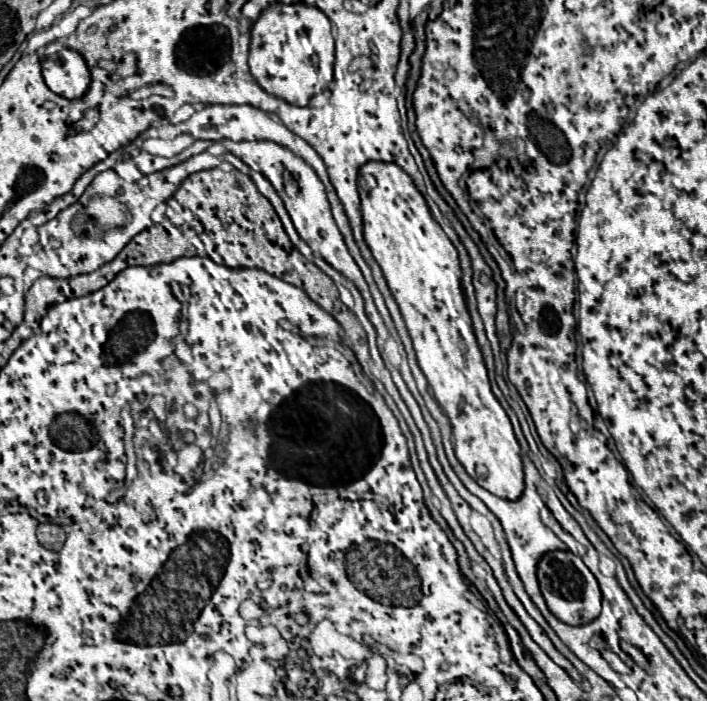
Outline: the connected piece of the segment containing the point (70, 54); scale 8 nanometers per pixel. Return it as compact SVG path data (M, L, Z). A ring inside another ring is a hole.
M62 48L58 54L46 56L42 60L42 74L44 74L44 80L46 80L48 88L52 92L68 98L68 100L80 98L88 90L88 84L90 84L90 70L88 70L84 58L80 54L76 54L74 50L68 50L68 48Z

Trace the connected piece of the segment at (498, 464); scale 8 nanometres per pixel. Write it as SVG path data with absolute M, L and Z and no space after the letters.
M386 162L364 164L358 176L358 192L364 240L380 264L388 288L404 316L418 364L434 398L450 420L458 462L472 478L476 478L476 464L484 464L488 476L476 480L482 488L500 498L520 498L524 490L520 446L508 414L490 390L488 372L460 286L462 272L454 244L436 224L422 194L400 166Z

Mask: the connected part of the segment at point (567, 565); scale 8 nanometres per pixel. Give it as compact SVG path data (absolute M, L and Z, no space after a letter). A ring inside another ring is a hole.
M574 556L574 560L540 560L538 562L538 582L542 596L550 608L550 612L570 624L570 626L580 626L592 622L600 614L600 588L594 578L594 574L586 568L586 564L580 560L580 556Z

